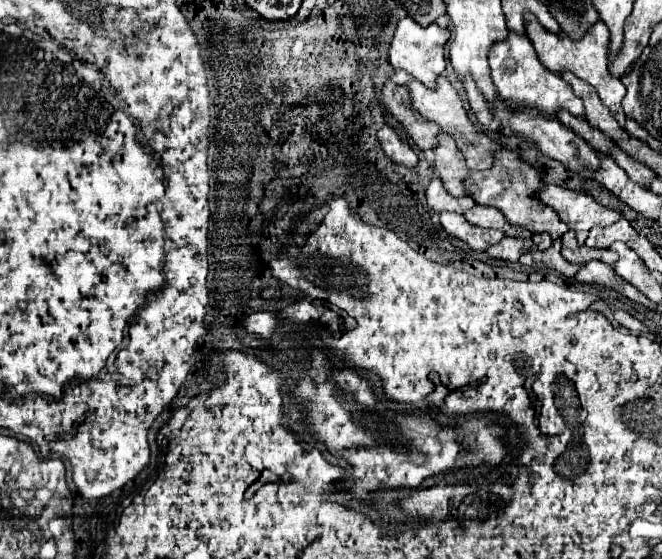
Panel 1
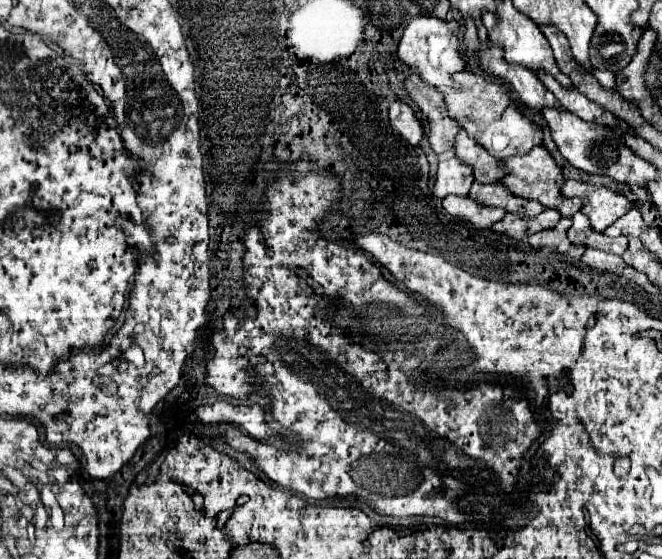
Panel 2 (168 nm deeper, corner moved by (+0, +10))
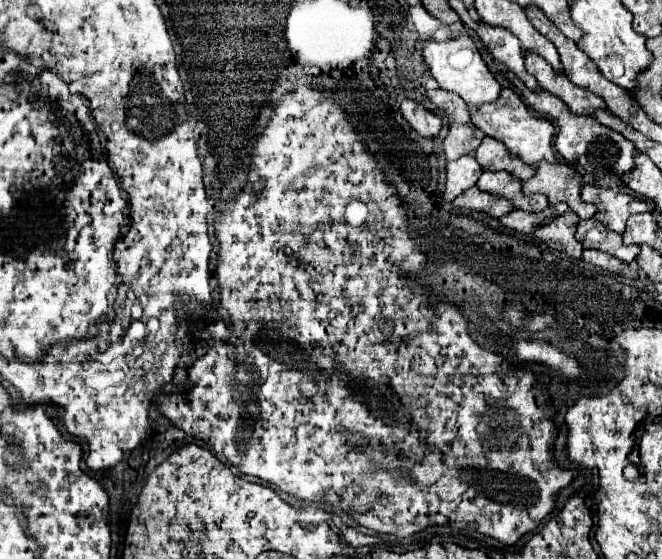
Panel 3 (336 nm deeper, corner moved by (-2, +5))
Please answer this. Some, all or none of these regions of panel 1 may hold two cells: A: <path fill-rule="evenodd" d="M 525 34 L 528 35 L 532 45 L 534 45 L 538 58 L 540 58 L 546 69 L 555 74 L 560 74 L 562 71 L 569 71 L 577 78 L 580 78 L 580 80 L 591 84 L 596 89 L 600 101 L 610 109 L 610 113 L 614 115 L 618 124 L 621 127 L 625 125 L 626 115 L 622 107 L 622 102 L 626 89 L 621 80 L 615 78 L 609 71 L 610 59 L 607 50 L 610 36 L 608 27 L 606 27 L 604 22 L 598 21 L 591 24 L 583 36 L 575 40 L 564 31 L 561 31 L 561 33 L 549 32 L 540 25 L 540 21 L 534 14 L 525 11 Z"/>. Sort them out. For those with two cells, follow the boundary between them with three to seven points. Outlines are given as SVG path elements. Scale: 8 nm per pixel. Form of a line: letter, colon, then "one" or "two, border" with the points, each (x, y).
A: one

